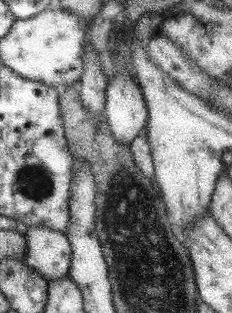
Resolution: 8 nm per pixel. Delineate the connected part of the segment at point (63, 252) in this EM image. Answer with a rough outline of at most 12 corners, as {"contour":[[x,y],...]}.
{"contour":[[34,225],[22,262],[47,284],[68,275],[64,233]]}

